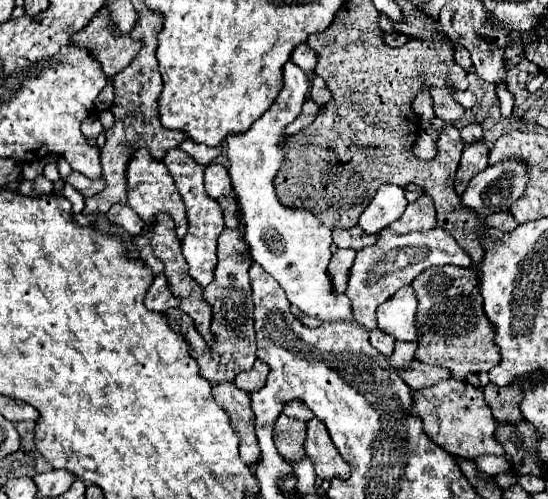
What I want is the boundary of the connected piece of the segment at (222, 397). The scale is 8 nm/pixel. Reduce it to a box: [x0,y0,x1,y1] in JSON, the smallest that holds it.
[212,383,260,465]

